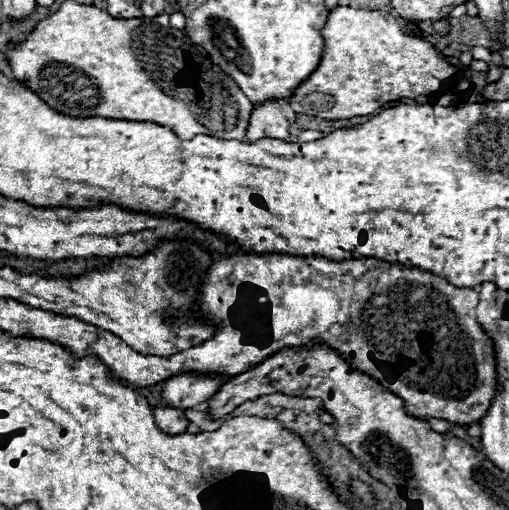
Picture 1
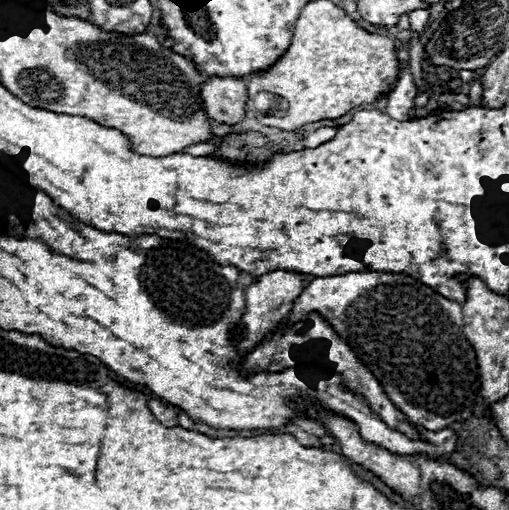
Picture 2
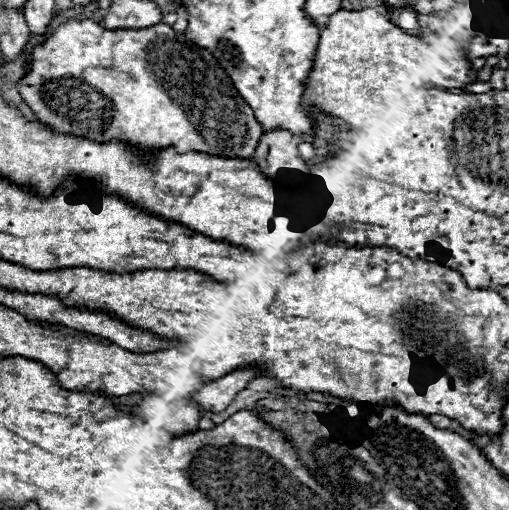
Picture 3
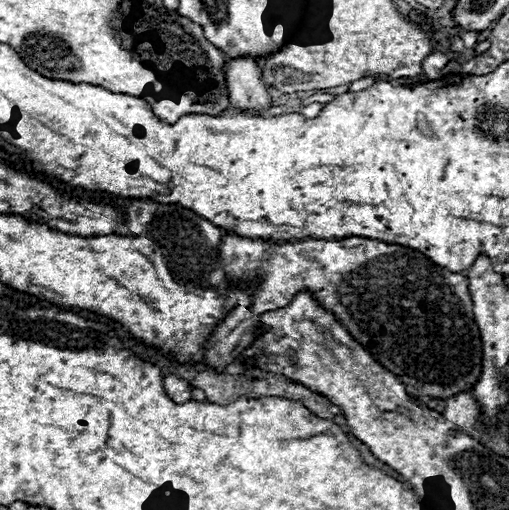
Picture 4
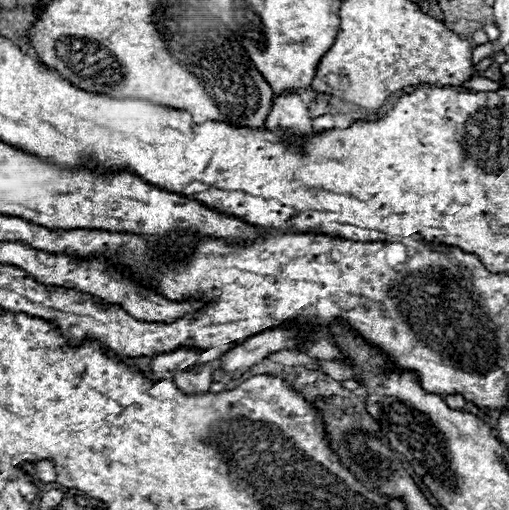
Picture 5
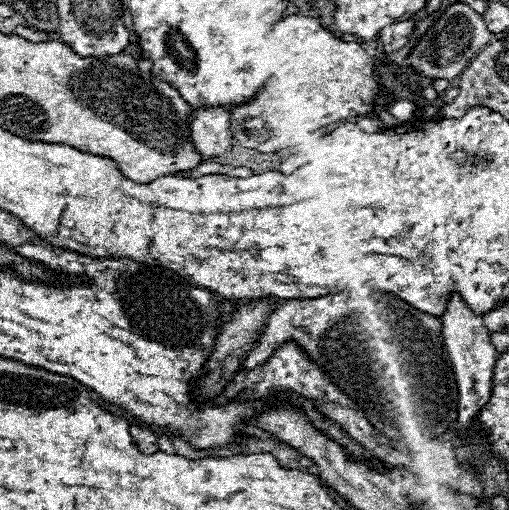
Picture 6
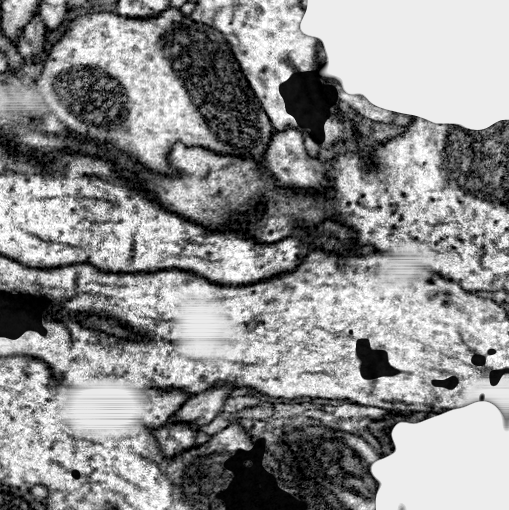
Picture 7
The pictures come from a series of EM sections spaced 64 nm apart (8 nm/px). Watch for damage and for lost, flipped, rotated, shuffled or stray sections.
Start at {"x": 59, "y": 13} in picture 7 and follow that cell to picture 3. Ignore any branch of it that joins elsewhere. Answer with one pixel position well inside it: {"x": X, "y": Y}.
{"x": 38, "y": 10}

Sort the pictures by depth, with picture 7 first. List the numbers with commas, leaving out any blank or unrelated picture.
7, 3, 5, 1, 4, 6, 2

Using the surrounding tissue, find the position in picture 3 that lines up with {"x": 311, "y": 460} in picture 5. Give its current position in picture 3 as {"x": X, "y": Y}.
{"x": 301, "y": 487}

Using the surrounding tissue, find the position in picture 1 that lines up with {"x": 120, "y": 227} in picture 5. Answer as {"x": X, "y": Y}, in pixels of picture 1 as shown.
{"x": 108, "y": 253}

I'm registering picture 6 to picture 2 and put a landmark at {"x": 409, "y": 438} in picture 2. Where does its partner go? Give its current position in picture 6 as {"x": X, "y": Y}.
{"x": 389, "y": 461}

